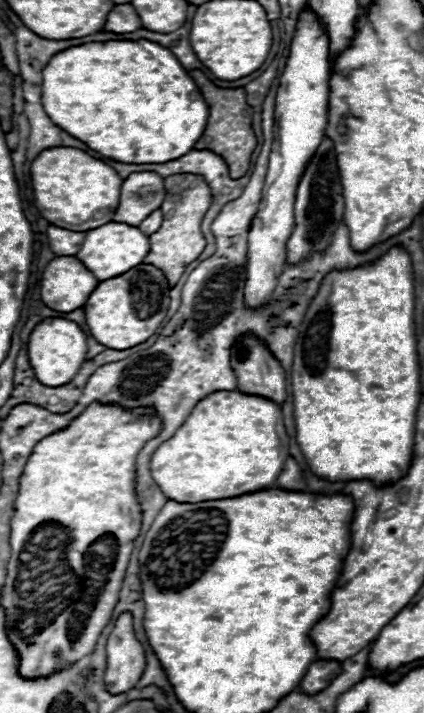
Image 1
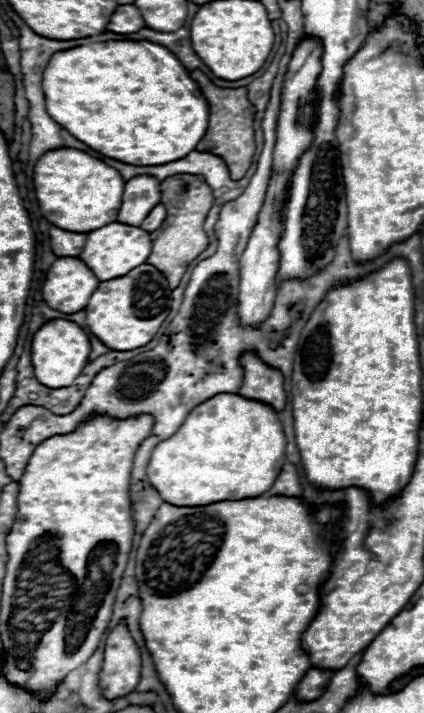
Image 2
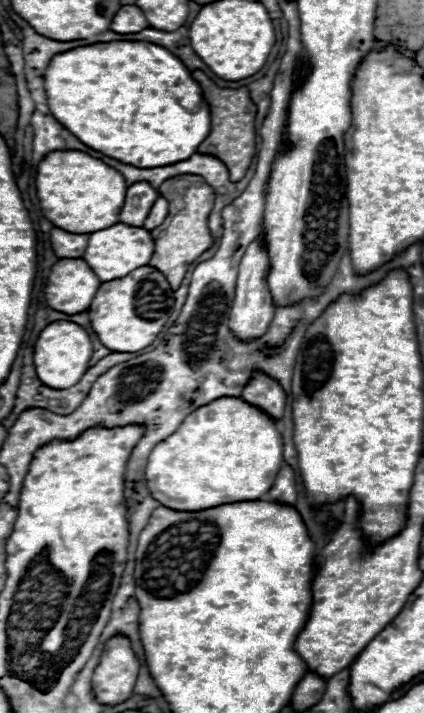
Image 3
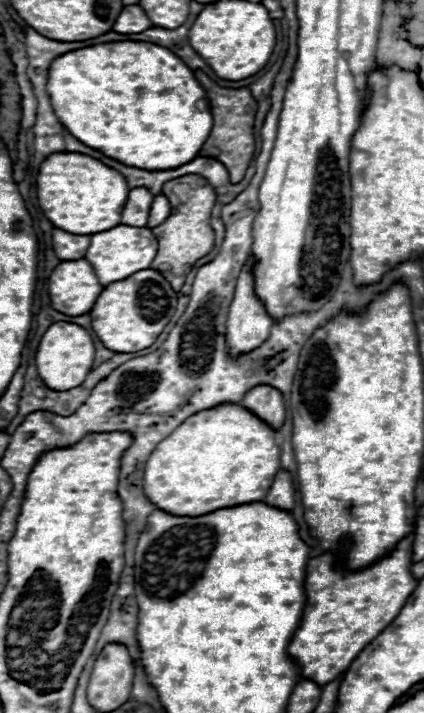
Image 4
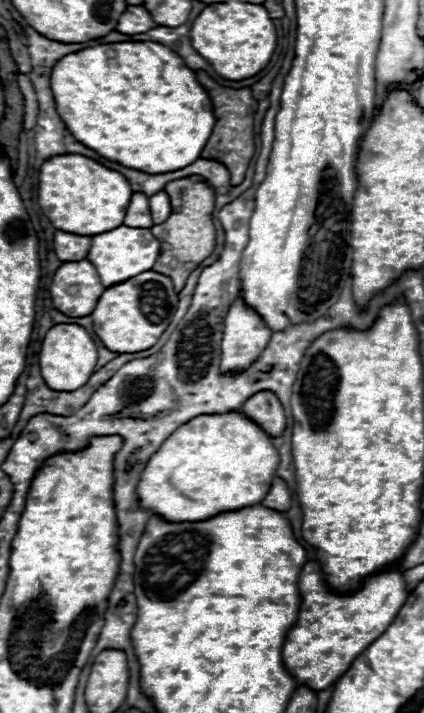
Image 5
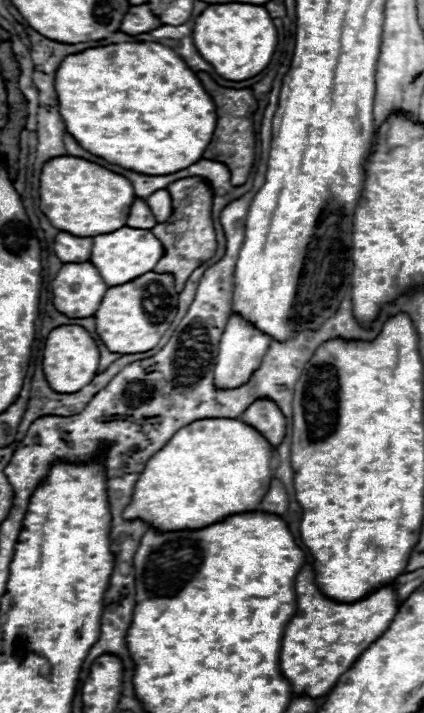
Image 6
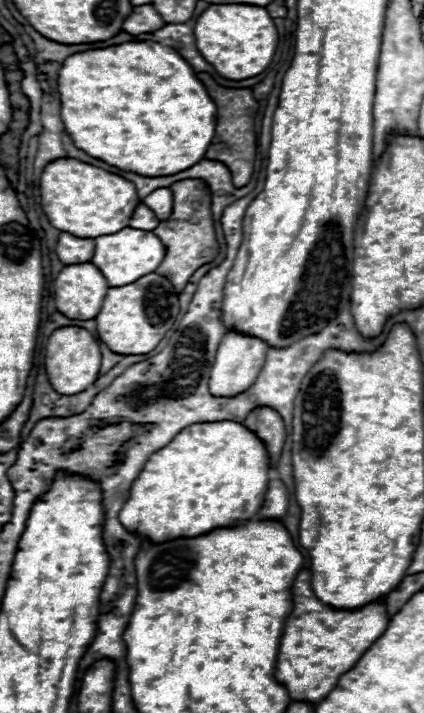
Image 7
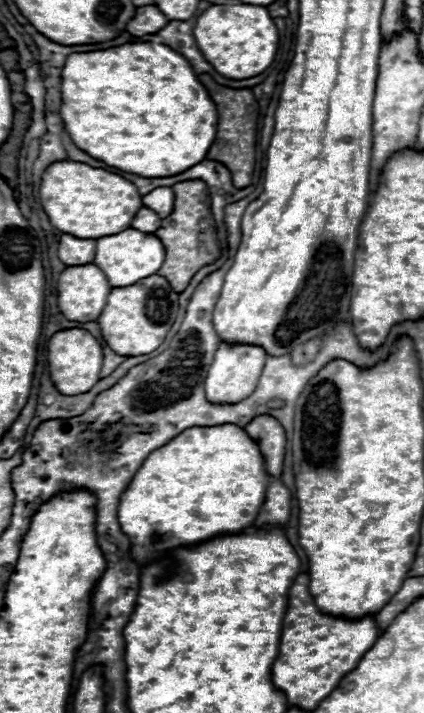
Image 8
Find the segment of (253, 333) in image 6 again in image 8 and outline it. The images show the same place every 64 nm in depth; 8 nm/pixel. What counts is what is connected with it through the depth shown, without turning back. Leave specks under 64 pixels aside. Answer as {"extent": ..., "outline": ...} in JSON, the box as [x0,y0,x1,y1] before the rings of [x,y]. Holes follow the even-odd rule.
{"extent":[206,344,266,404],"outline":[[[220,344],[206,376],[206,400],[210,400],[212,404],[236,404],[238,400],[250,396],[250,392],[254,392],[258,384],[260,372],[264,368],[264,360],[266,360],[266,354],[258,346]]]}

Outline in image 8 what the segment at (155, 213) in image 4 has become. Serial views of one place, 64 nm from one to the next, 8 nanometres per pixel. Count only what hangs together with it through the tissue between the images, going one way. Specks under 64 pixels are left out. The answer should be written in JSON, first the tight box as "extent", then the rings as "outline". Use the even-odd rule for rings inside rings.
{"extent":[142,188,174,218],"outline":[[[156,188],[154,192],[142,196],[142,202],[146,208],[154,210],[160,218],[166,218],[174,206],[174,192],[172,188]]]}

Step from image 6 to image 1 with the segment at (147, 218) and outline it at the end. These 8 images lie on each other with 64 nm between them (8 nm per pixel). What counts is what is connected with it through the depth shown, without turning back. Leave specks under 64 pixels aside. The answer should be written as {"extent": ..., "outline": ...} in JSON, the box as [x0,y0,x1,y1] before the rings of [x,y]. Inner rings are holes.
{"extent":[114,172,164,226],"outline":[[[134,172],[122,182],[120,204],[114,222],[138,226],[146,216],[160,208],[164,200],[164,180],[154,172]]]}

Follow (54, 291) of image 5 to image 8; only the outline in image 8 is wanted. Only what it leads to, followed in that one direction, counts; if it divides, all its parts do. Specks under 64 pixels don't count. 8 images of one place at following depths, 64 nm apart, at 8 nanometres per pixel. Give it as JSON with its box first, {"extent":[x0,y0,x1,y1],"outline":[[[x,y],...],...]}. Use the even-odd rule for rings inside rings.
{"extent":[58,264,112,322],"outline":[[[94,264],[66,268],[58,278],[58,308],[74,322],[94,322],[104,310],[112,286]]]}

